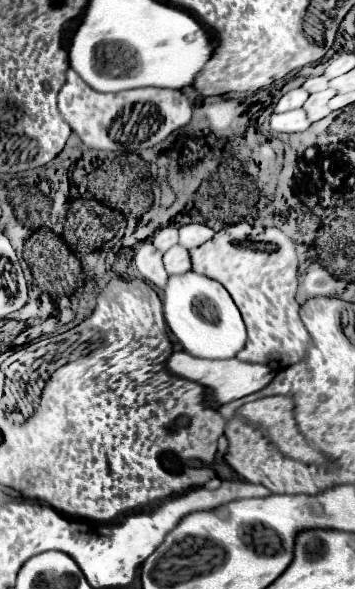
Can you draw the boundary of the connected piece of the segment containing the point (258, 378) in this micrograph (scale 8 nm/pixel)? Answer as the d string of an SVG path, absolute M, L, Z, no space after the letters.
M173 351L167 357L167 368L175 376L194 381L215 391L215 401L217 403L229 403L231 399L241 399L253 391L259 391L269 383L275 373L267 365L259 363L243 363L239 359L227 359L227 361L205 361L187 355L185 351Z

